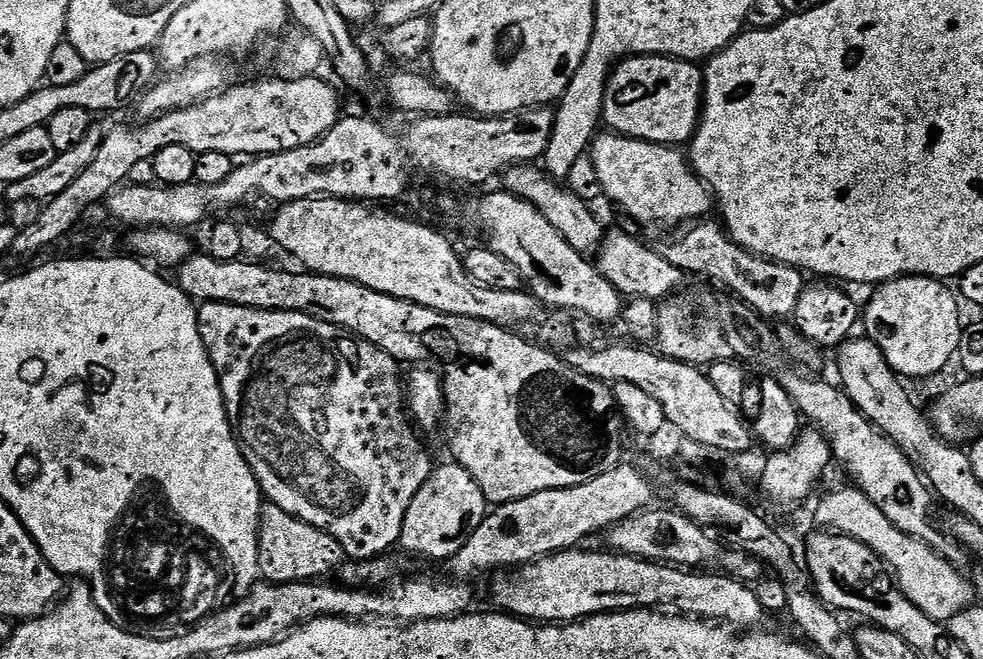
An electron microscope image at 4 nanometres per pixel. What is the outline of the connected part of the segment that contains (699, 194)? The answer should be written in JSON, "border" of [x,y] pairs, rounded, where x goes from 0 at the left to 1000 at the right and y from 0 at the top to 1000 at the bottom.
{"border":[[[619,197],[607,205],[602,214],[600,235],[604,246],[604,258],[608,258],[610,290],[620,297],[639,328],[644,328],[651,340],[668,340],[671,346],[688,346],[701,337],[712,337],[717,332],[720,320],[725,320],[726,299],[719,279],[708,264],[701,238],[696,237],[691,223],[678,219],[662,219],[656,212],[642,212],[640,206],[629,206]]]}

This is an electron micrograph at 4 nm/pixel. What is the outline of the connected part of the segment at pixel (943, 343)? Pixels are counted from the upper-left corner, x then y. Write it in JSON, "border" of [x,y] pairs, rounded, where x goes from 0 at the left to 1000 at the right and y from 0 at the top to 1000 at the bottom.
{"border":[[[919,419],[913,425],[903,425],[899,431],[894,432],[890,439],[891,443],[883,455],[883,463],[880,460],[877,467],[877,498],[880,498],[882,514],[887,516],[893,525],[893,531],[897,531],[897,537],[901,543],[901,549],[906,555],[911,569],[917,574],[923,574],[923,571],[929,571],[930,575],[936,577],[939,571],[952,571],[964,551],[969,551],[973,533],[975,531],[975,519],[977,517],[977,507],[979,502],[979,490],[977,492],[977,467],[979,469],[978,457],[975,454],[974,445],[968,443],[963,429],[959,425],[948,425],[944,419]]]}

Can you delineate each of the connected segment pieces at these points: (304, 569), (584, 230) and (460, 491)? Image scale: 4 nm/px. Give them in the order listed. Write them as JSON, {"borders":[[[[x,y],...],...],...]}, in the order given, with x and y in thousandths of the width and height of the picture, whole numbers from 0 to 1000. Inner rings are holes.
{"borders":[[[[273,762],[264,778],[264,871],[275,886],[308,886],[345,869],[352,845],[348,829],[336,809],[323,804]]],[[[526,252],[518,255],[512,263],[512,284],[522,297],[530,297],[535,307],[539,307],[553,326],[555,337],[572,355],[572,361],[584,379],[595,385],[602,385],[610,375],[611,366],[616,357],[616,346],[610,341],[610,334],[601,322],[599,305],[588,300],[573,278],[567,276],[549,252]]],[[[455,701],[445,709],[434,731],[421,750],[417,774],[409,792],[406,830],[412,832],[419,844],[432,844],[435,850],[459,851],[474,829],[474,822],[490,798],[498,775],[496,757],[486,744],[486,731],[469,704]]]]}

